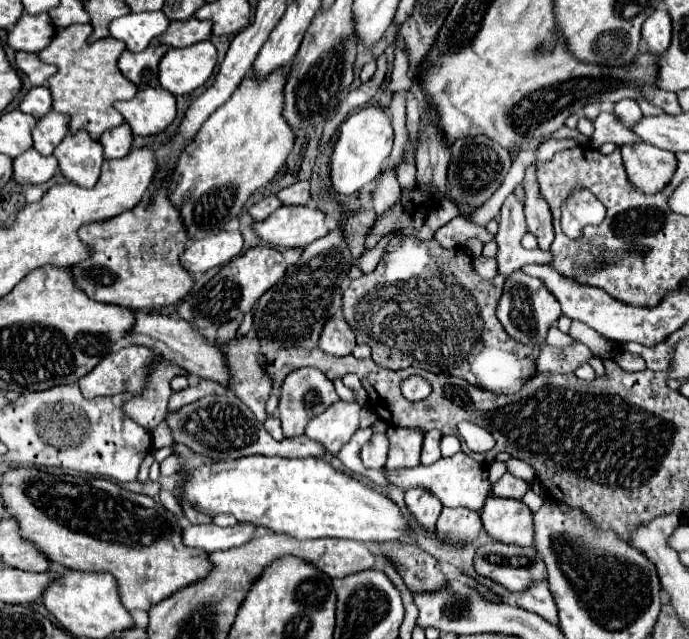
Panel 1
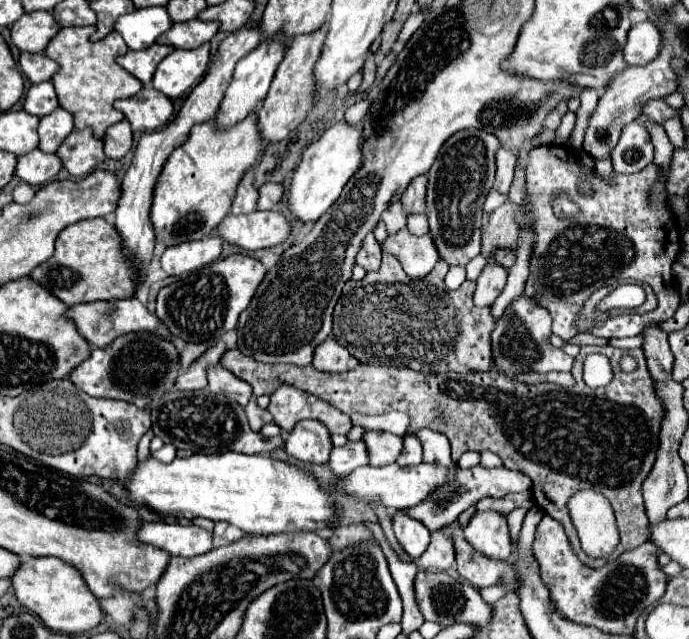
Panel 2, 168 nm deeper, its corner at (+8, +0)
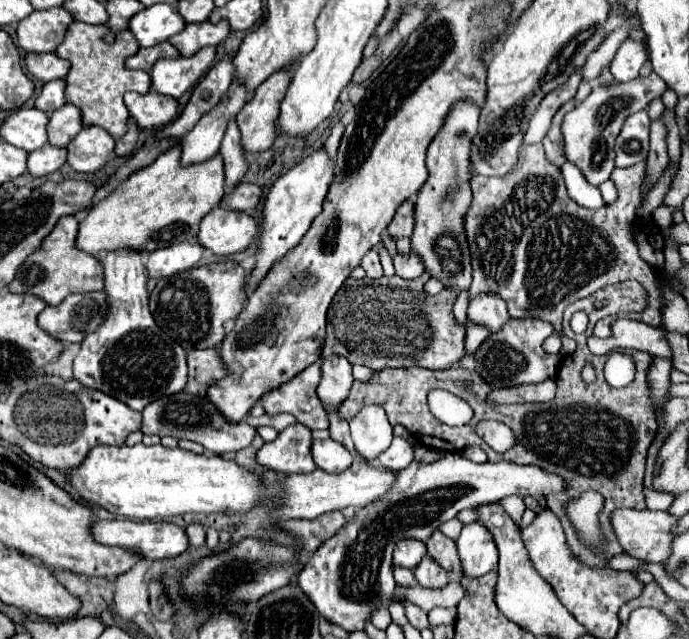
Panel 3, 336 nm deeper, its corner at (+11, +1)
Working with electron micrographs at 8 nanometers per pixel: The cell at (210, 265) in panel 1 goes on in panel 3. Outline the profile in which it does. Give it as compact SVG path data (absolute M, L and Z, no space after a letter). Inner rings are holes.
M189 242L173 244L169 248L159 248L157 252L147 254L145 260L147 276L163 278L191 270L201 260L201 254L203 248L199 244L189 244Z

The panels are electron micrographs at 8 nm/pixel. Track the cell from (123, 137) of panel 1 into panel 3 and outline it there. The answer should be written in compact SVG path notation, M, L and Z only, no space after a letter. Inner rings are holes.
M129 118L129 130L123 138L117 140L117 146L115 146L115 154L117 156L129 156L135 152L137 148L137 142L139 142L139 126L133 118Z

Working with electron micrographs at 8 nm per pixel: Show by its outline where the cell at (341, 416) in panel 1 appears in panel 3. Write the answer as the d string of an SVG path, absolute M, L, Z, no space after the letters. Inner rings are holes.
M303 424L287 426L273 442L257 450L257 464L281 474L313 472L317 466L311 458L311 430Z

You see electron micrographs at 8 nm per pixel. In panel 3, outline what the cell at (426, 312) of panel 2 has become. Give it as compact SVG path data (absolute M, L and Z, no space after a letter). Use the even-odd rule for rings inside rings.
M423 274L417 280L403 280L399 276L387 278L381 276L377 280L363 278L347 278L343 288L335 294L329 312L327 312L327 338L321 356L327 358L333 352L345 356L351 364L363 364L373 370L383 368L411 368L421 366L429 370L445 370L457 364L465 356L465 326L457 326L453 318L453 294L443 290L437 296L429 296L423 292L423 284L429 280Z

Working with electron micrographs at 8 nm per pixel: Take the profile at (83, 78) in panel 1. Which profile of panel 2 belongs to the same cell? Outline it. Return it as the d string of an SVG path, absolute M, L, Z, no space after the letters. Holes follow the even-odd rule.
M64 27L48 43L44 53L60 65L58 73L52 77L52 85L60 107L74 115L74 129L92 127L94 135L102 139L110 125L124 119L124 115L114 109L114 101L136 95L142 89L142 83L116 63L116 57L128 51L124 39L112 31L108 37L92 43L90 35L94 31L94 27Z

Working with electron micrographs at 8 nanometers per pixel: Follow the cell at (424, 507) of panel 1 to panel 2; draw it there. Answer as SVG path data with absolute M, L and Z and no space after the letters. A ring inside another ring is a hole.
M398 509L392 517L392 525L394 525L398 543L412 559L420 557L426 551L426 547L430 543L430 531L422 521L416 521L416 519L408 517L408 513L404 513L404 509Z

